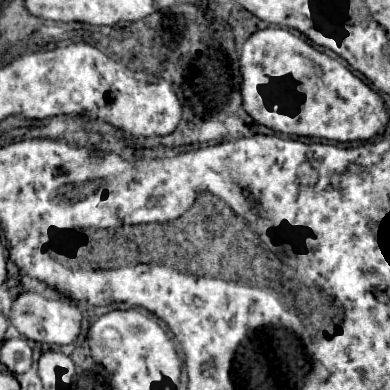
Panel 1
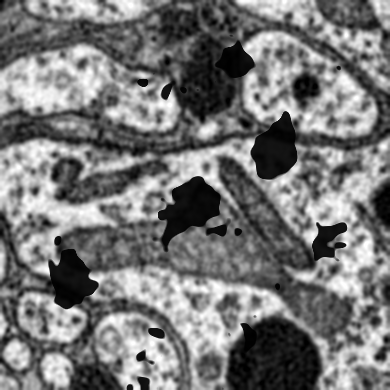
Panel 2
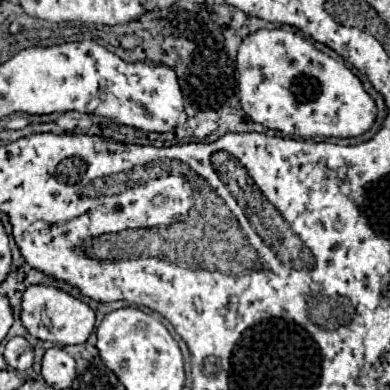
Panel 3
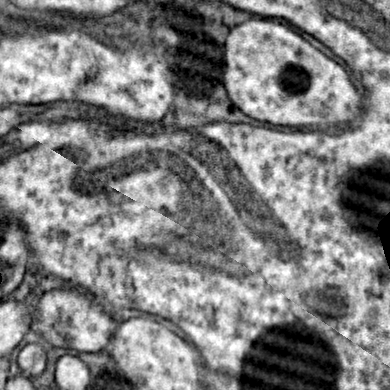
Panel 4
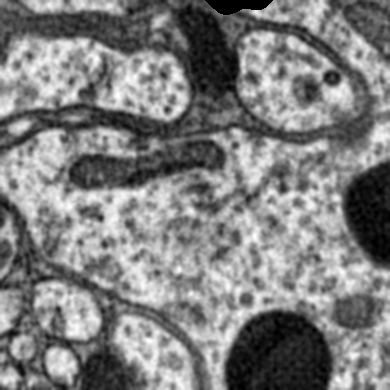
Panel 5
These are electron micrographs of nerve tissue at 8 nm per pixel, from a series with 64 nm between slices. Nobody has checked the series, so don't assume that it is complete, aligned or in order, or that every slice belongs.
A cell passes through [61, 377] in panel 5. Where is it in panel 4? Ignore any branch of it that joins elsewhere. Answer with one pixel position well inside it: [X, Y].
[73, 377]

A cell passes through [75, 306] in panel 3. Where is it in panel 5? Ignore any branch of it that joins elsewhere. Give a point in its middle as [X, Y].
[63, 307]

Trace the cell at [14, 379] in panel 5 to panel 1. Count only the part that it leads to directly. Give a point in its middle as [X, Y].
[4, 386]

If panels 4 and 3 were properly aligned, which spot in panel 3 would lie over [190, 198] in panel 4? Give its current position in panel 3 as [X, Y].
[203, 207]

